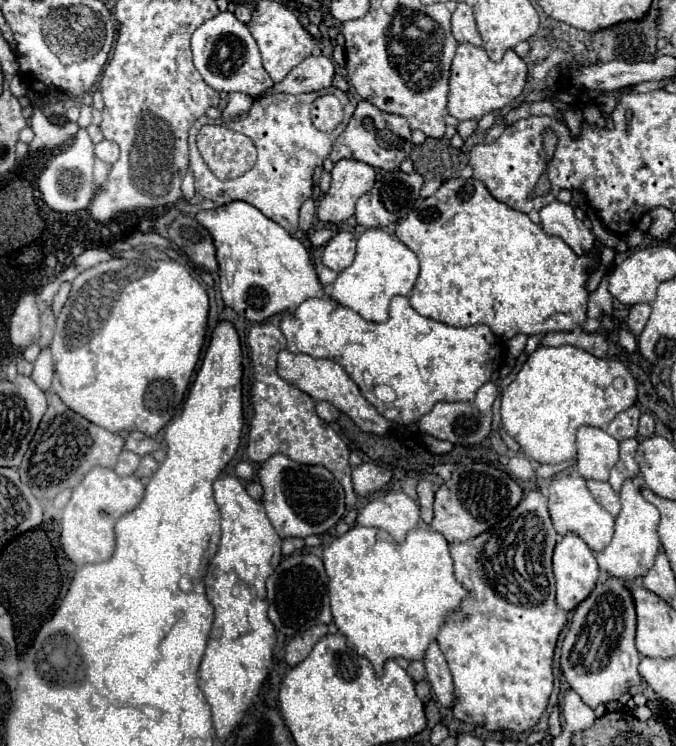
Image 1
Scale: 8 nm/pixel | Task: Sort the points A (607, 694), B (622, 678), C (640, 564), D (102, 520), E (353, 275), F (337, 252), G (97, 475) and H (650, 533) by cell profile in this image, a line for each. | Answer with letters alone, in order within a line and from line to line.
A B
C H
D G
E
F

